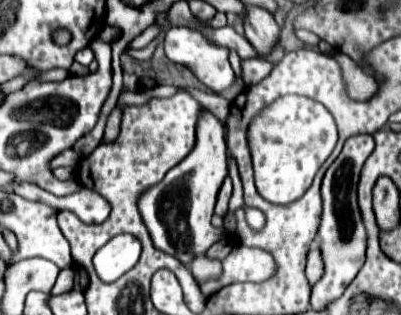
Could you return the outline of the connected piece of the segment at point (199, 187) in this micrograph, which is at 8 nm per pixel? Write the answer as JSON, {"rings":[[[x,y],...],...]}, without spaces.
{"rings":[[[208,109],[198,115],[196,123],[196,145],[176,167],[172,167],[166,177],[148,187],[138,199],[138,211],[144,225],[154,241],[154,245],[190,265],[190,261],[206,253],[216,241],[224,237],[224,229],[212,227],[210,219],[214,213],[214,203],[222,181],[228,175],[228,153],[226,153],[226,129],[224,123]]]}

